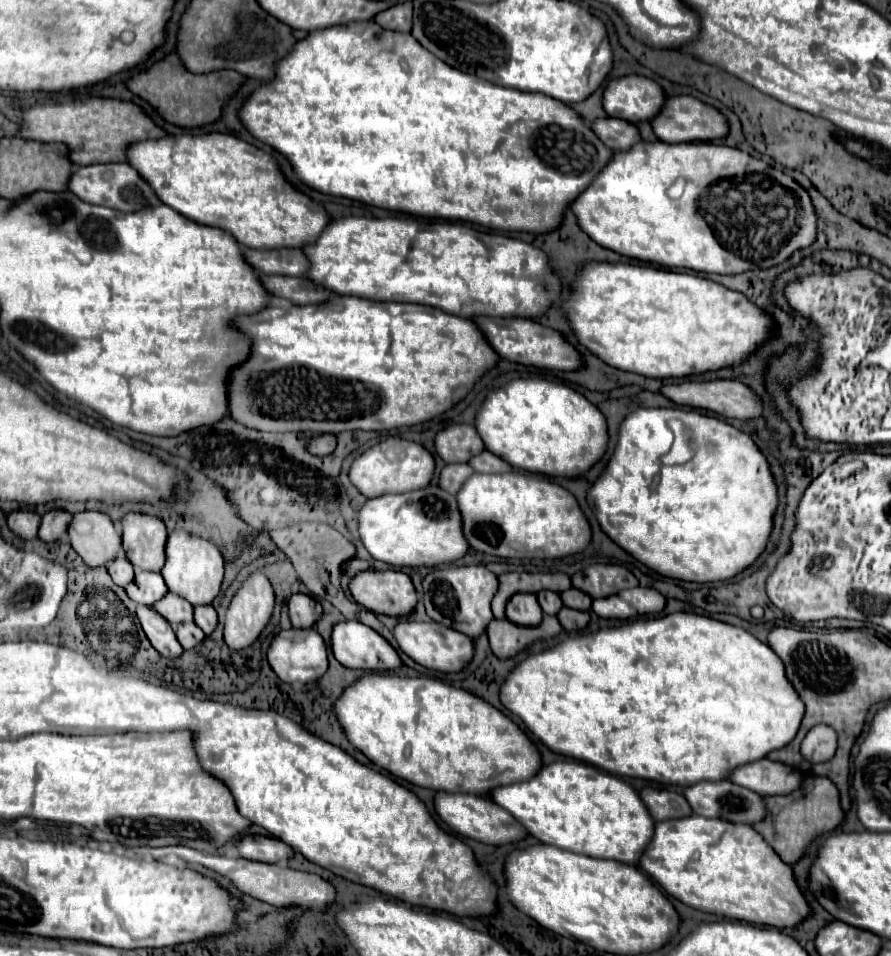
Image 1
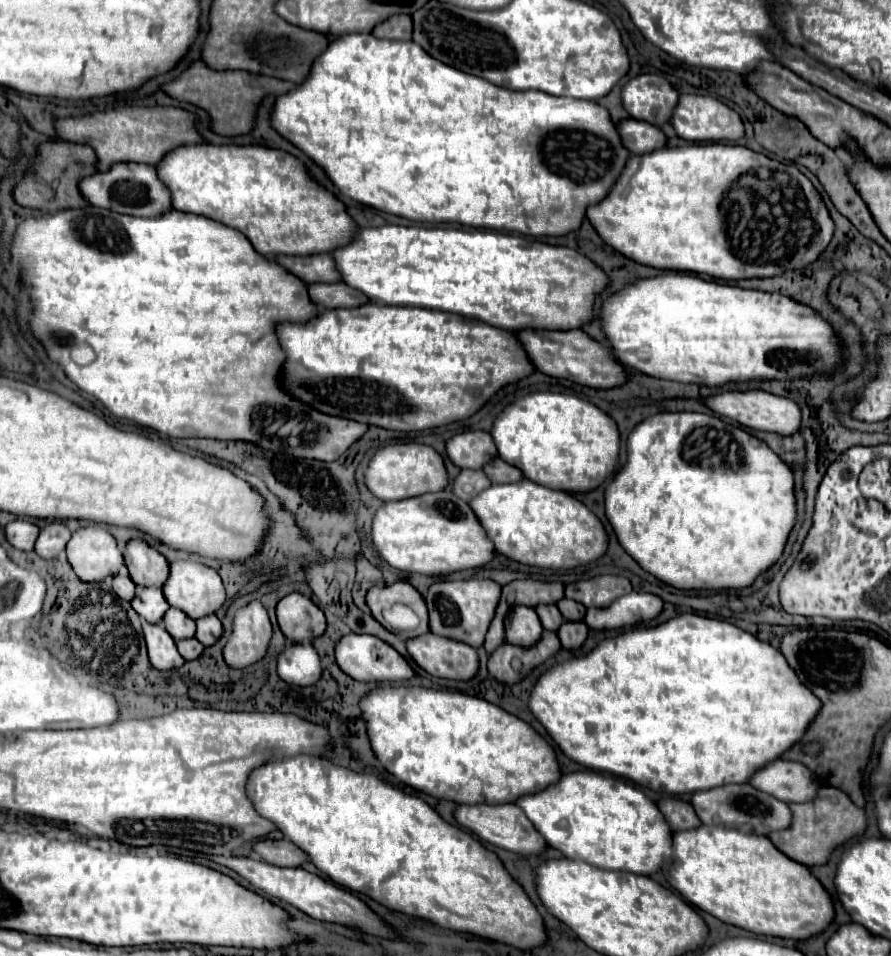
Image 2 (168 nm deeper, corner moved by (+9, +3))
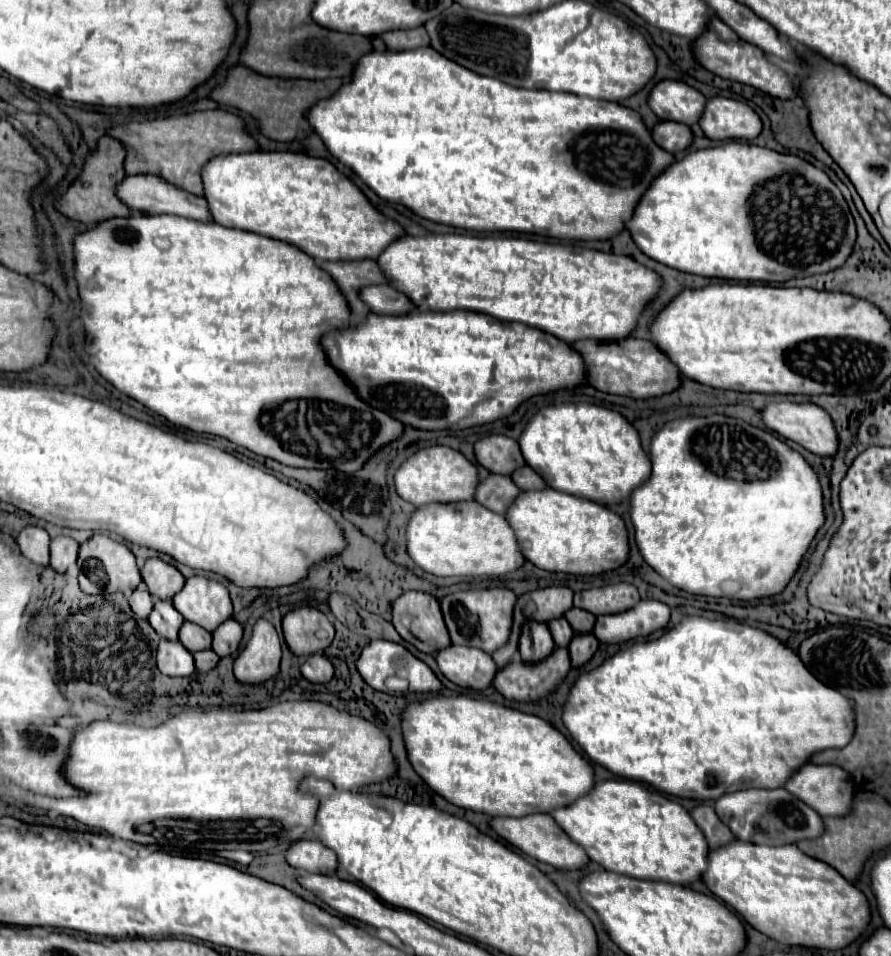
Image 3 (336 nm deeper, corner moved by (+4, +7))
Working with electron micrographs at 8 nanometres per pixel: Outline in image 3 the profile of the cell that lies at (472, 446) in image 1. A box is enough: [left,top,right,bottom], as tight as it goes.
[474,435,526,475]

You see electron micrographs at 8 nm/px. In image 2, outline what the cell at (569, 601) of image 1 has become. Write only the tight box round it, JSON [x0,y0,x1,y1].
[557,597,585,621]

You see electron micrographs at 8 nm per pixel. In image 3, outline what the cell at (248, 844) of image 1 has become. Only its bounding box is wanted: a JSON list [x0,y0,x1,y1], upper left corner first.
[286,839,338,875]

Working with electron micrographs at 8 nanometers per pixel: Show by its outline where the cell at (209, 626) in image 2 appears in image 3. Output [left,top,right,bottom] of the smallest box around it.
[212,619,242,657]

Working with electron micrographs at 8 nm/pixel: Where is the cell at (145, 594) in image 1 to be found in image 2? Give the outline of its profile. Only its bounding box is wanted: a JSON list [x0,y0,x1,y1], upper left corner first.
[131,587,169,623]

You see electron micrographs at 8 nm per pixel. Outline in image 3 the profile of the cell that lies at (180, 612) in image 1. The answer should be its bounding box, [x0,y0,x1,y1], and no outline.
[180,621,212,653]

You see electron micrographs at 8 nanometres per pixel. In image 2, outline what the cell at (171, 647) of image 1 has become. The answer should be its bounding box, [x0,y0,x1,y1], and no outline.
[143,621,185,671]

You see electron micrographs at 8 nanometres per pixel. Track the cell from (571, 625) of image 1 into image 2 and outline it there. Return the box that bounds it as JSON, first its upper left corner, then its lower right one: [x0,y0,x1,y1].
[557,621,587,649]

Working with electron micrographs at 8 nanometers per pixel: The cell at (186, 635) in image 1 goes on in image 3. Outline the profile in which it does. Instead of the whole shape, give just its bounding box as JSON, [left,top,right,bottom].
[194,651,220,673]

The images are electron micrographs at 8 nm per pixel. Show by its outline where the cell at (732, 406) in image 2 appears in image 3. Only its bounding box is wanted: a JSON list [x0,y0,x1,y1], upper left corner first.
[762,403,836,457]

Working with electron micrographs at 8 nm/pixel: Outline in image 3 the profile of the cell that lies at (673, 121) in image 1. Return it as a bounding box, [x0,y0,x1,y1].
[700,97,762,141]

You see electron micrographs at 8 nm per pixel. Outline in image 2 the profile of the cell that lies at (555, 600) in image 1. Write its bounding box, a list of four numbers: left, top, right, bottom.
[535,605,563,631]

